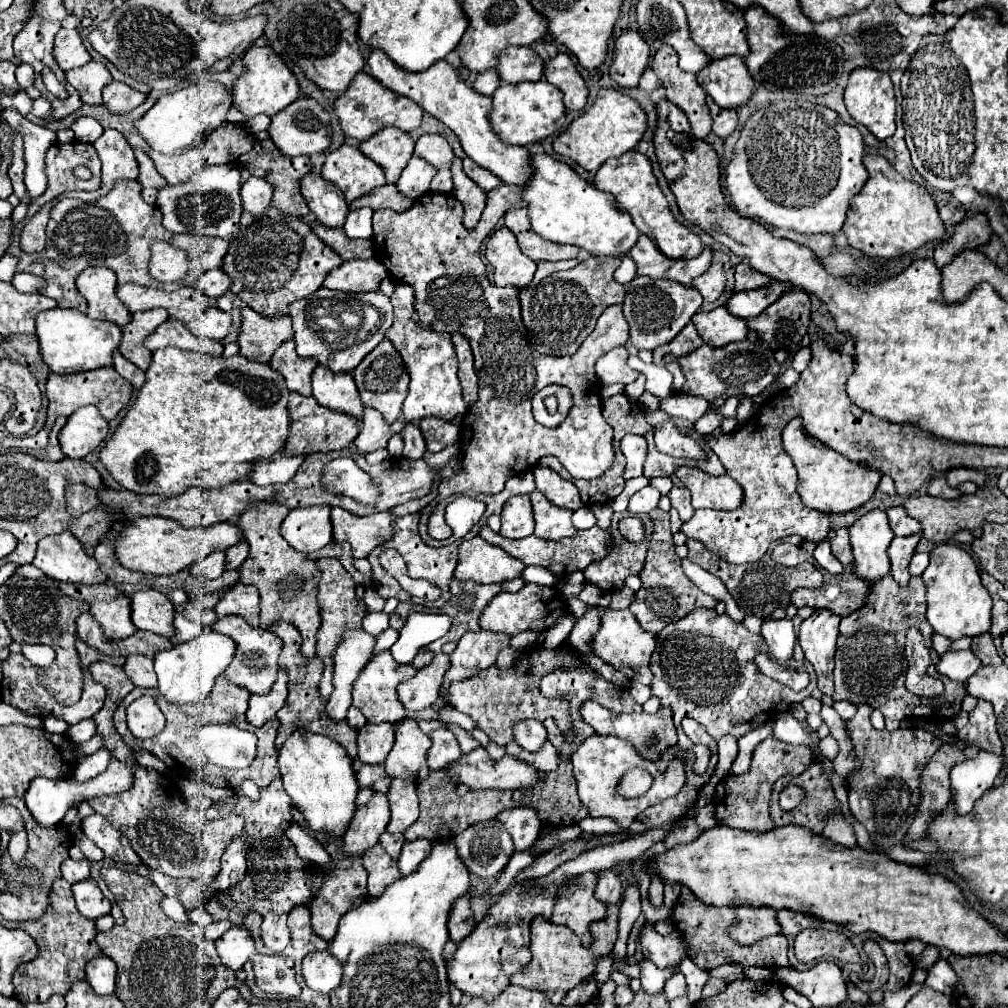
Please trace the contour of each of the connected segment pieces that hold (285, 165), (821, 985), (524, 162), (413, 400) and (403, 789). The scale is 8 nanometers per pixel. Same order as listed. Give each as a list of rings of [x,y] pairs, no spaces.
[[[267,138],[267,140],[255,142],[251,152],[241,154],[239,164],[241,164],[241,168],[247,168],[251,172],[251,176],[261,176],[261,178],[265,178],[273,186],[273,200],[271,200],[273,208],[281,210],[283,214],[299,216],[299,218],[309,214],[309,208],[307,208],[307,204],[305,204],[305,200],[303,200],[301,192],[299,192],[299,180],[313,170],[313,164],[311,164],[311,160],[307,156],[297,156],[297,158],[283,156],[273,146],[273,142]]]
[[[823,960],[805,972],[779,968],[777,974],[783,984],[807,996],[813,1006],[837,1006],[847,1000],[847,986],[841,978],[841,968],[835,962]]]
[[[371,50],[369,66],[371,66],[371,76],[377,82],[381,82],[385,88],[389,88],[391,92],[395,92],[399,96],[405,96],[405,98],[413,100],[427,114],[435,116],[447,128],[451,128],[457,134],[465,154],[473,162],[477,162],[481,168],[487,168],[487,170],[495,172],[495,176],[505,184],[525,186],[529,182],[531,170],[533,170],[531,152],[527,148],[521,148],[521,146],[503,144],[497,138],[497,134],[493,132],[491,122],[487,118],[487,114],[491,110],[491,98],[481,96],[471,86],[467,86],[457,76],[457,72],[455,72],[455,68],[451,64],[441,60],[441,62],[435,62],[429,70],[423,70],[421,74],[413,74],[413,72],[405,72],[403,68],[395,66],[381,50]]]
[[[397,284],[395,292],[391,294],[395,320],[393,326],[385,332],[385,338],[391,340],[395,350],[401,354],[407,374],[411,378],[409,394],[403,402],[403,418],[407,422],[419,422],[427,416],[437,416],[441,420],[453,420],[455,416],[465,414],[465,402],[463,402],[463,390],[457,378],[457,354],[451,344],[451,334],[433,332],[427,328],[421,328],[417,322],[413,322],[413,290],[409,284]]]
[[[395,778],[387,796],[391,804],[391,822],[387,832],[405,832],[419,818],[417,784]]]

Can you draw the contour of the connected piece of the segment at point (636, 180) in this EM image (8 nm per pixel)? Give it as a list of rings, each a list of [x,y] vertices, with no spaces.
[[[629,150],[619,158],[609,158],[593,176],[593,184],[603,190],[609,192],[617,198],[617,204],[621,206],[621,210],[629,212],[633,218],[633,224],[637,226],[637,230],[649,238],[653,238],[659,246],[659,250],[669,256],[669,258],[693,258],[699,256],[703,250],[703,242],[699,240],[697,234],[693,234],[689,228],[685,228],[683,224],[679,224],[667,204],[667,198],[663,196],[657,178],[653,176],[651,170],[651,162],[647,156],[639,154],[637,150]]]

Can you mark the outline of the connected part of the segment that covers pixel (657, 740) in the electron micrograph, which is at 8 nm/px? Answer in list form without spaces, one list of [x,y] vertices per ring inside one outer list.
[[[583,702],[579,712],[581,712],[581,718],[589,726],[595,728],[597,734],[601,734],[601,736],[609,734],[609,736],[617,736],[617,738],[629,740],[635,746],[635,750],[645,760],[651,760],[651,762],[657,762],[661,758],[661,752],[676,745],[678,742],[677,731],[673,722],[673,712],[669,708],[661,708],[655,714],[647,714],[647,712],[641,712],[641,714],[635,714],[635,712],[633,714],[617,714],[613,710],[607,710],[607,708],[599,706],[597,702]]]

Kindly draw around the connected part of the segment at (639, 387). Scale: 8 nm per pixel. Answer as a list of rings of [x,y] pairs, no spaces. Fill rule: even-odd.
[[[641,374],[635,382],[631,382],[629,386],[625,386],[625,394],[627,394],[631,400],[639,400],[643,392],[645,392],[645,376],[643,376],[643,374]]]

